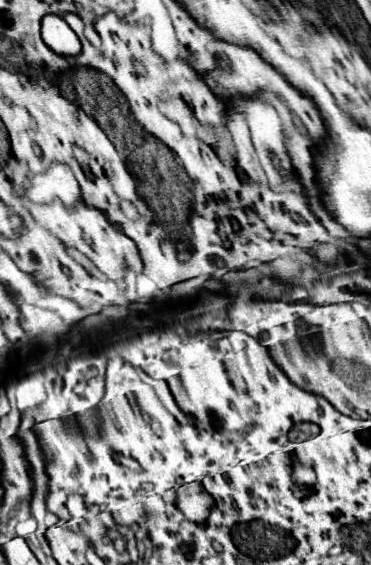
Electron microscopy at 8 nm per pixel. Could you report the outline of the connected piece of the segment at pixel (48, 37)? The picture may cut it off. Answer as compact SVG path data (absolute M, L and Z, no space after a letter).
M59 16L43 18L43 42L59 56L76 56L81 51L81 42L74 31Z

